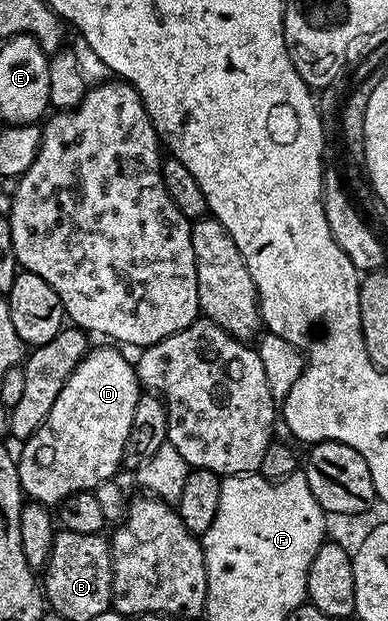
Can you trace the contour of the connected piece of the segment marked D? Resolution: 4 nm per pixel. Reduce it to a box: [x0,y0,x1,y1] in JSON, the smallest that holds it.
[17,346,140,505]

